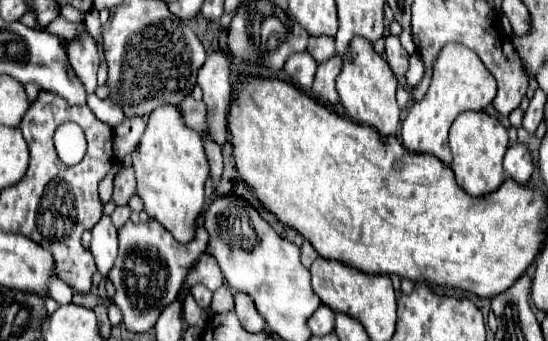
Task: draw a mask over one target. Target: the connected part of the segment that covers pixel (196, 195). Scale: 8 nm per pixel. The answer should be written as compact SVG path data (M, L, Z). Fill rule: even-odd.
M163 104L151 112L143 138L133 150L133 170L137 194L143 200L149 218L161 222L179 242L189 242L195 232L195 220L203 210L209 164L201 136L183 124L179 106Z

